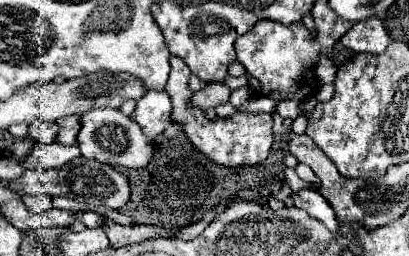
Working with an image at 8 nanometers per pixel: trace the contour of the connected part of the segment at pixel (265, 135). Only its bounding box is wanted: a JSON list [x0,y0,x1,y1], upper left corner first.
[166,57,274,167]

